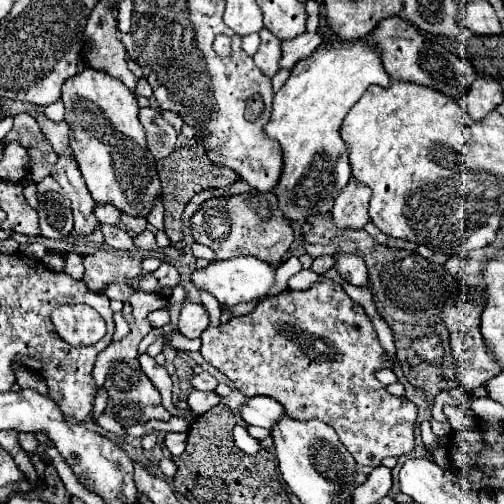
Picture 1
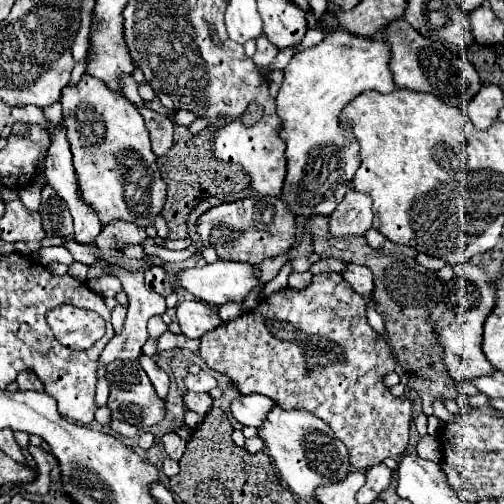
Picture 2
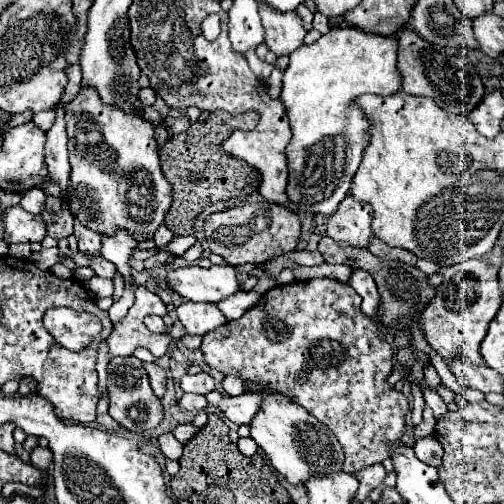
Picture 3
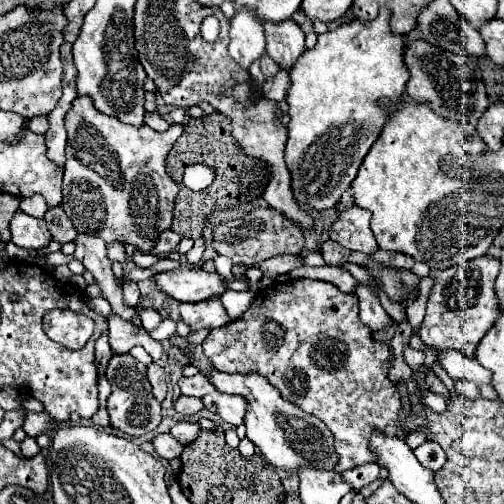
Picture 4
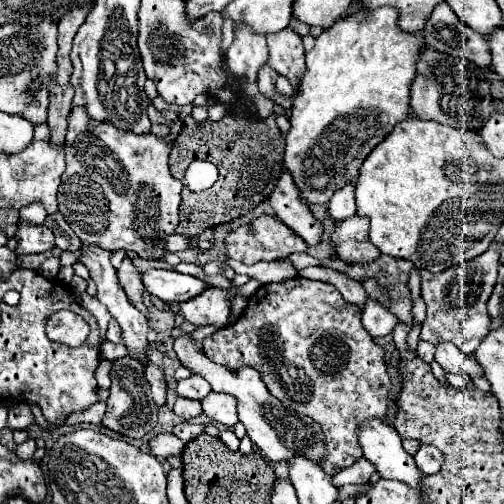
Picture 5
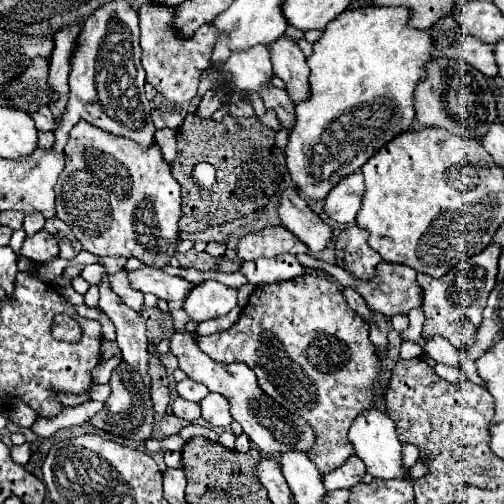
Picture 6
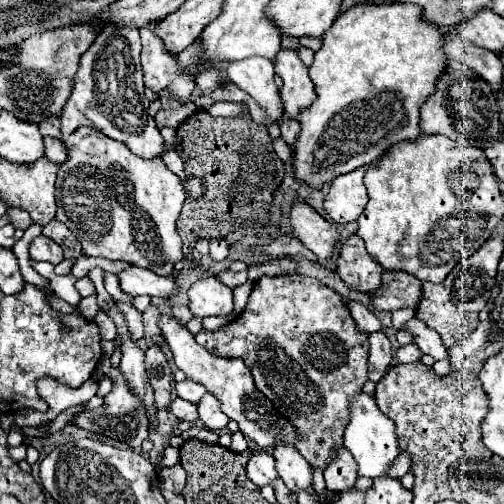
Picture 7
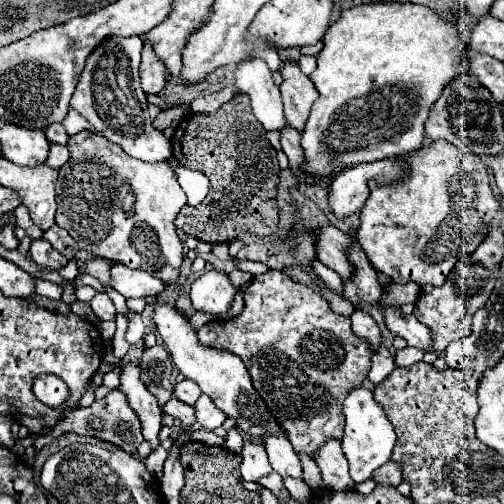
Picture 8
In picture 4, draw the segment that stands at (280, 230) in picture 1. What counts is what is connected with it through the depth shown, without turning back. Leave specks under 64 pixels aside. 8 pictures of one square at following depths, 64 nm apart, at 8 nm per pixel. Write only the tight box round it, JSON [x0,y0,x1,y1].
[214,208,304,266]

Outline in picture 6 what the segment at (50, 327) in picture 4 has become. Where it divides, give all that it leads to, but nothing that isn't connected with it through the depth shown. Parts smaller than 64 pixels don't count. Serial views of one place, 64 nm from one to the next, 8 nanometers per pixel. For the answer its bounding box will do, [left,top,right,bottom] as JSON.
[52,314,80,342]

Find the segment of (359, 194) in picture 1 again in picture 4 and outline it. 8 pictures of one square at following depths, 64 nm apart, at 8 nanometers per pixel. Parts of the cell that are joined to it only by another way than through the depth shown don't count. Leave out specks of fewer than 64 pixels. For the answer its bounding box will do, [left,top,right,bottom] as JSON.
[330,206,378,254]

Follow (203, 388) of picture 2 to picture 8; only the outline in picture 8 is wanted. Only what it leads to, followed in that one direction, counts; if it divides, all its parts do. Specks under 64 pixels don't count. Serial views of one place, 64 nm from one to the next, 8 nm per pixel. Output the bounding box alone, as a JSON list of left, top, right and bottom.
[174,380,202,406]

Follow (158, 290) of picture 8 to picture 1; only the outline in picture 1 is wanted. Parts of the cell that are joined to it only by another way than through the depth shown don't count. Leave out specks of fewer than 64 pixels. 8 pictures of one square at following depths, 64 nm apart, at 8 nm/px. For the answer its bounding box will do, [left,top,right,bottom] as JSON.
[190,256,274,306]

